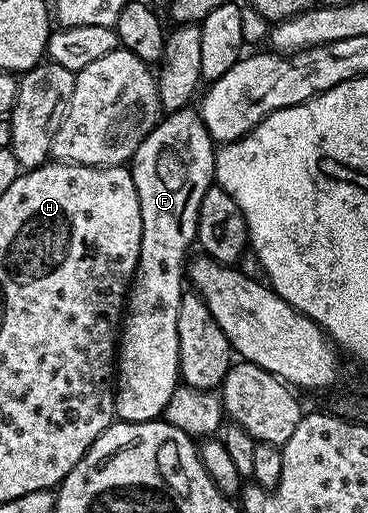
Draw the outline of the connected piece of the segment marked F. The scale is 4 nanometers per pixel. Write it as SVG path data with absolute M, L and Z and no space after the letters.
M187 105L159 118L157 125L148 133L148 137L144 137L144 141L140 141L140 145L134 150L132 170L136 197L140 197L142 240L140 257L128 292L124 318L120 324L120 338L116 344L114 414L124 423L148 423L157 420L168 405L173 391L180 385L176 313L180 309L180 301L184 294L184 274L188 269L190 246L193 248L198 238L200 201L215 182L216 144L210 138L201 114L192 108L193 106Z

